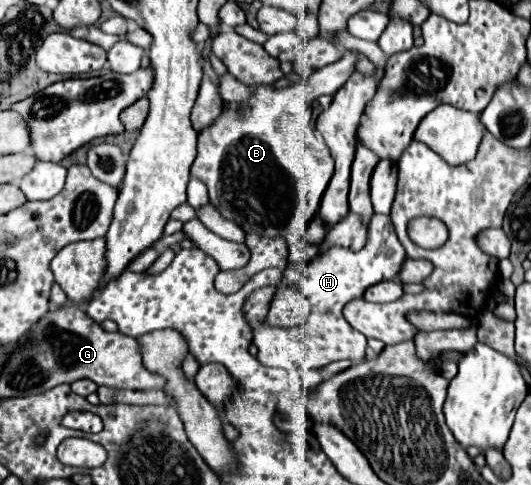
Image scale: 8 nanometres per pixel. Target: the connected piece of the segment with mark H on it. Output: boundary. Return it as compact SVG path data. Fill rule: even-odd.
M374 214L372 226L368 230L366 246L360 252L348 252L344 248L330 248L324 254L318 254L312 262L302 266L288 266L284 270L284 284L302 292L310 302L310 316L304 324L292 328L278 328L264 324L268 316L268 308L276 288L260 288L252 292L244 302L244 316L252 326L252 342L258 346L258 360L264 366L278 366L292 370L320 370L322 366L336 360L352 360L362 362L366 358L366 338L356 332L342 316L342 308L352 298L360 298L364 290L382 280L392 280L398 276L402 262L406 258L406 250L400 246L400 240L394 232L394 224L390 216Z

